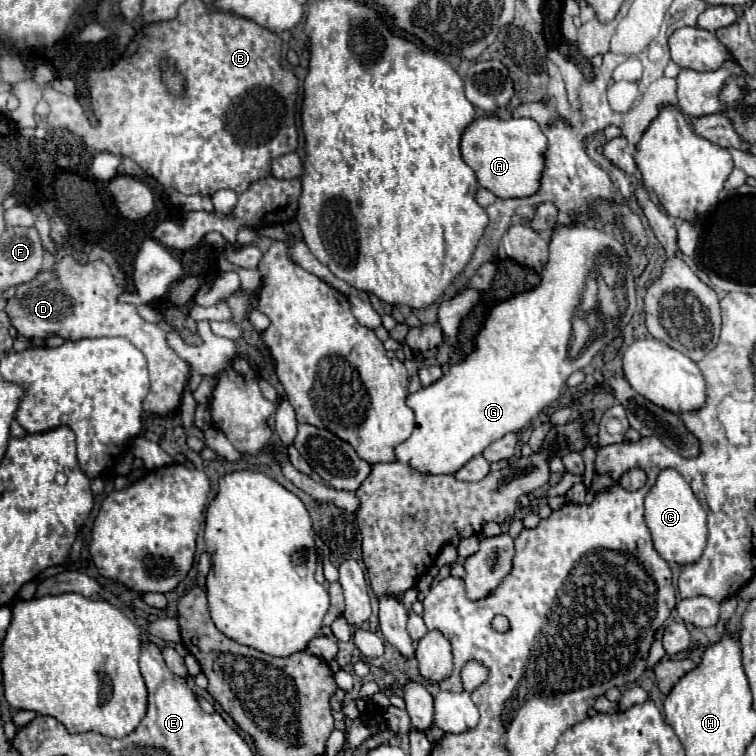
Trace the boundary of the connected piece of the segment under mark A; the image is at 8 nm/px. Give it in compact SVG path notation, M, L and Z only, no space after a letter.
M482 116L466 126L460 140L462 158L476 172L478 184L492 190L498 198L524 198L540 188L546 146L548 140L532 118L502 120Z

